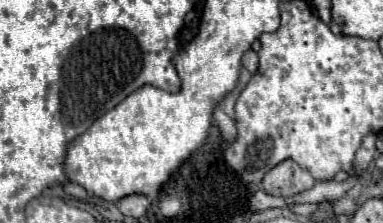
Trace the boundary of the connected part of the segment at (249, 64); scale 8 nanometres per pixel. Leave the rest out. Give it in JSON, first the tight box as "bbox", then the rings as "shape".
{"bbox":[242,48,258,74],"shape":[[[250,48],[248,52],[244,52],[244,56],[242,56],[242,66],[250,72],[250,74],[254,74],[256,70],[258,70],[258,54]]]}

